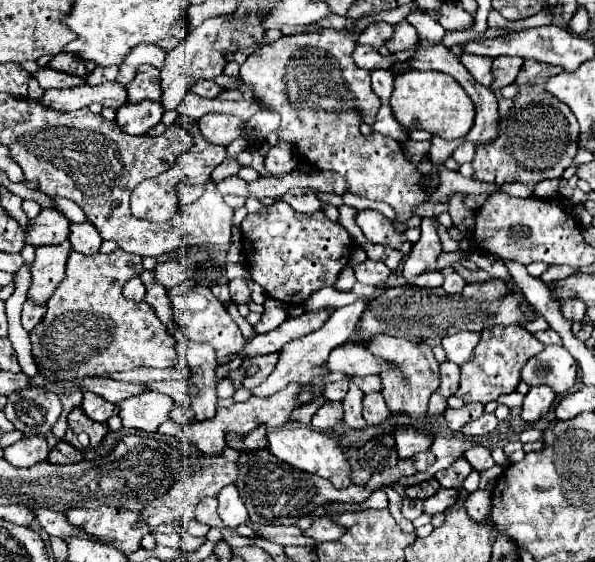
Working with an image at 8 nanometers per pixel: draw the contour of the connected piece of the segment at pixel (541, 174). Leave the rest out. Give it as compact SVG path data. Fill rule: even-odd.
M524 61L516 77L518 95L514 97L514 107L500 121L498 139L476 149L472 159L472 179L496 185L504 185L506 181L536 185L546 179L558 179L564 169L572 165L572 159L578 151L578 121L568 105L554 99L552 103L544 103L544 83L548 77L560 71L562 69L552 69L550 65L538 61Z

